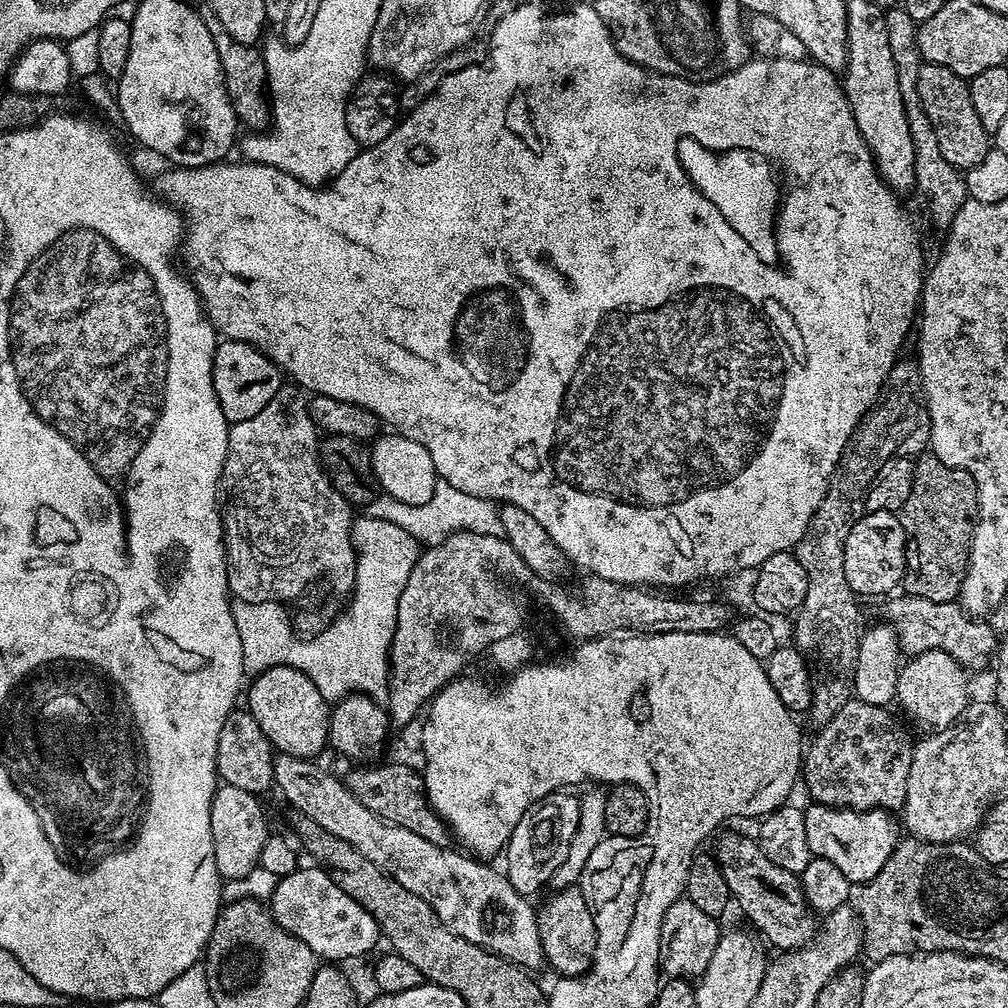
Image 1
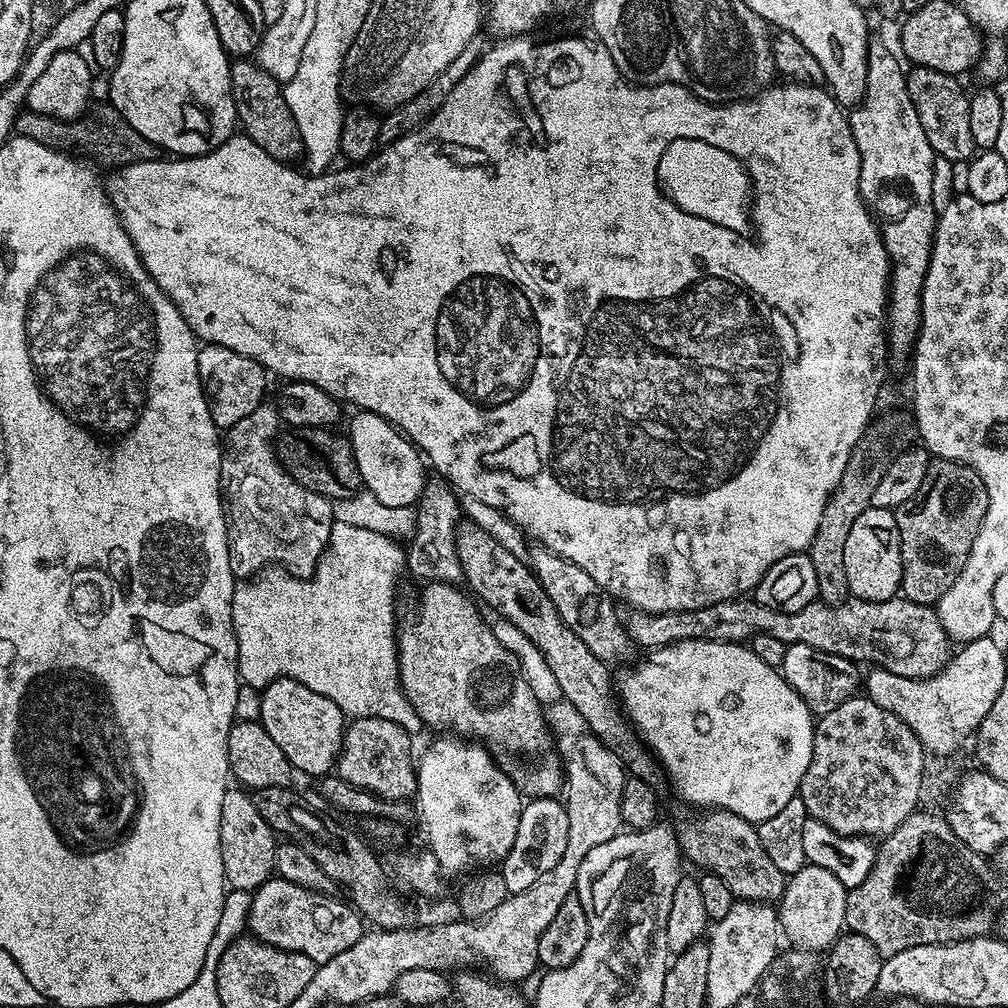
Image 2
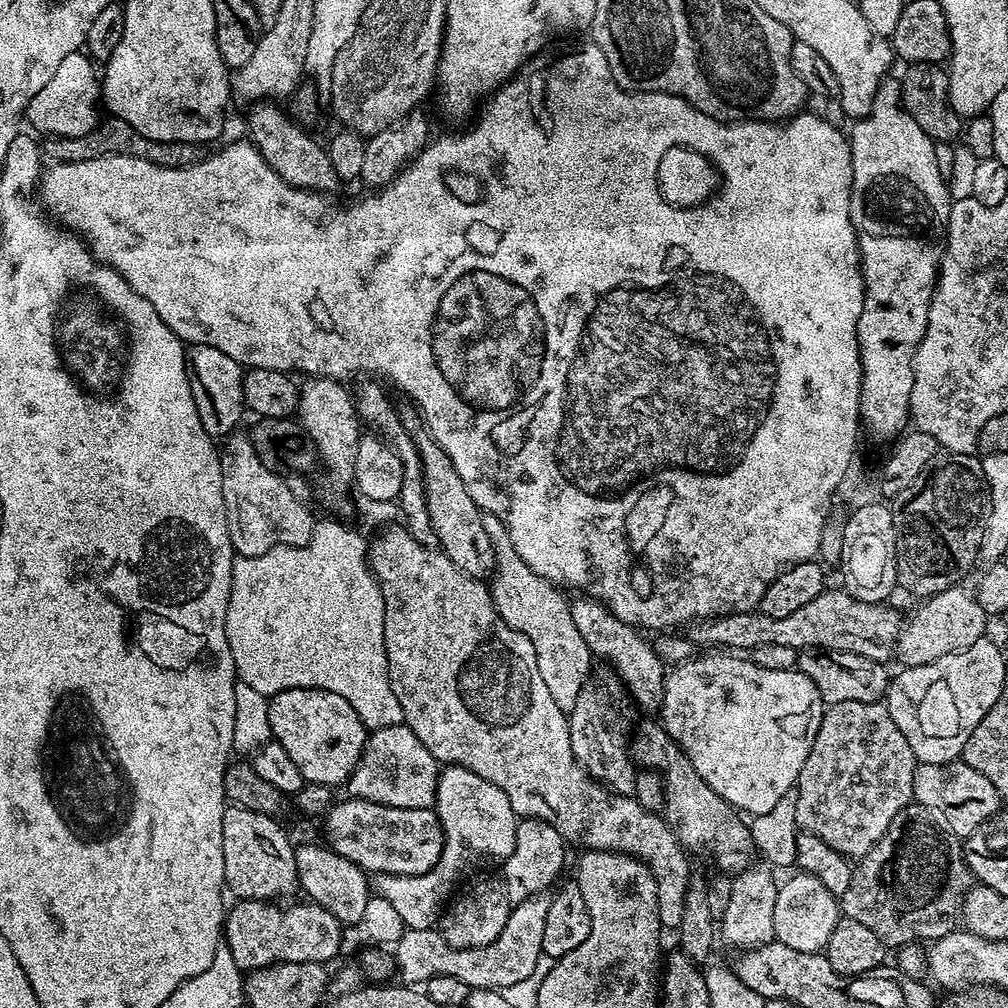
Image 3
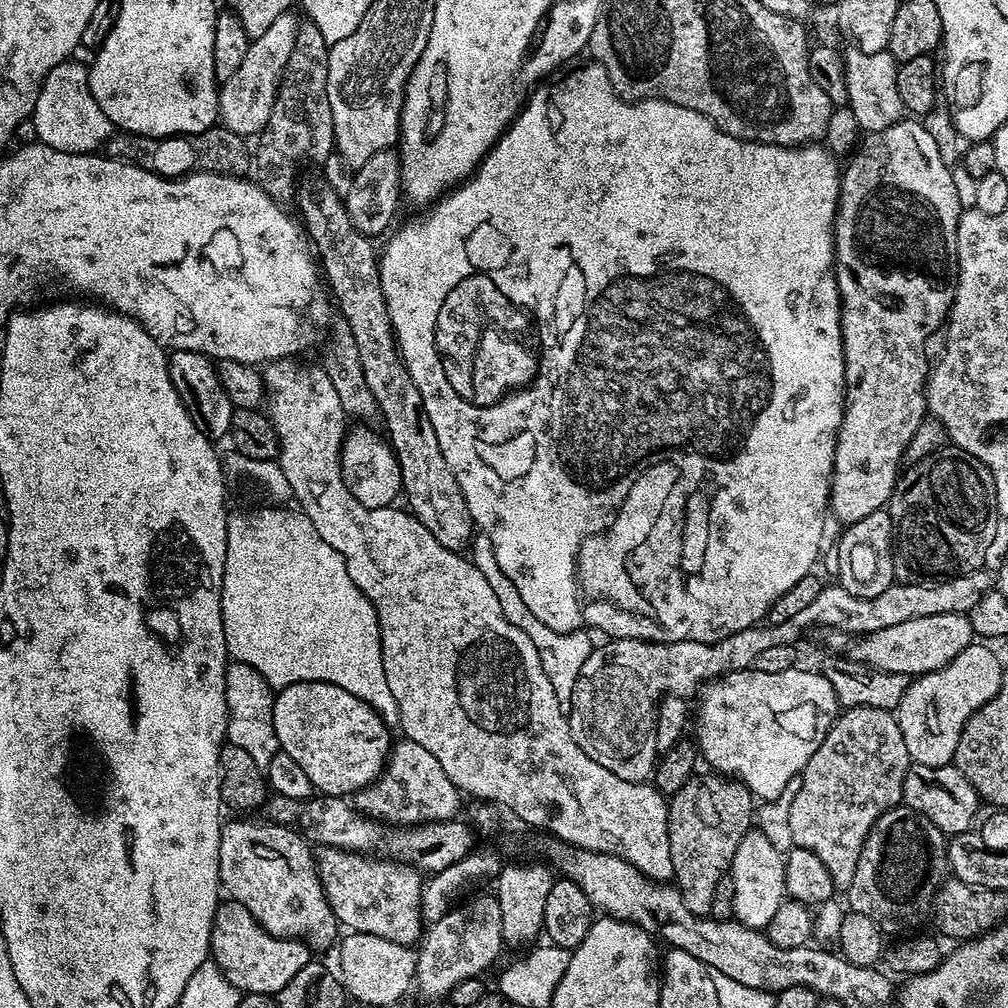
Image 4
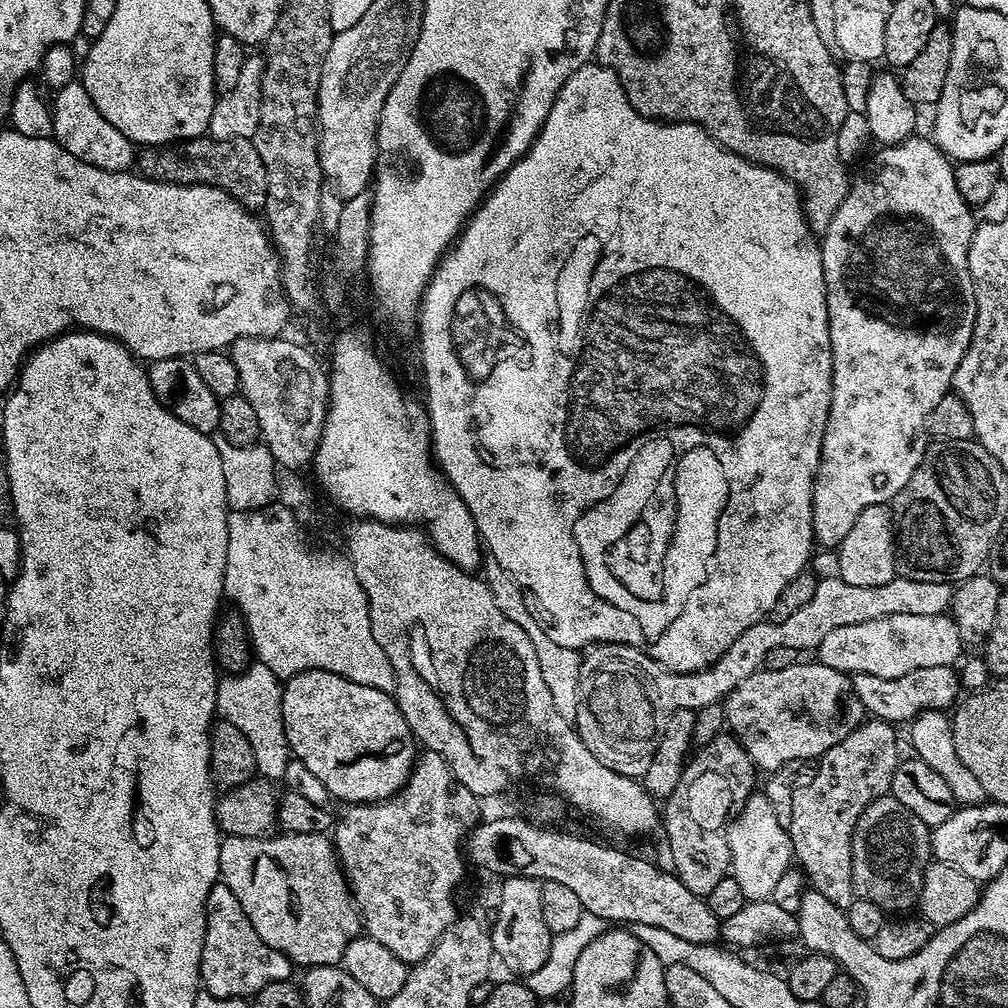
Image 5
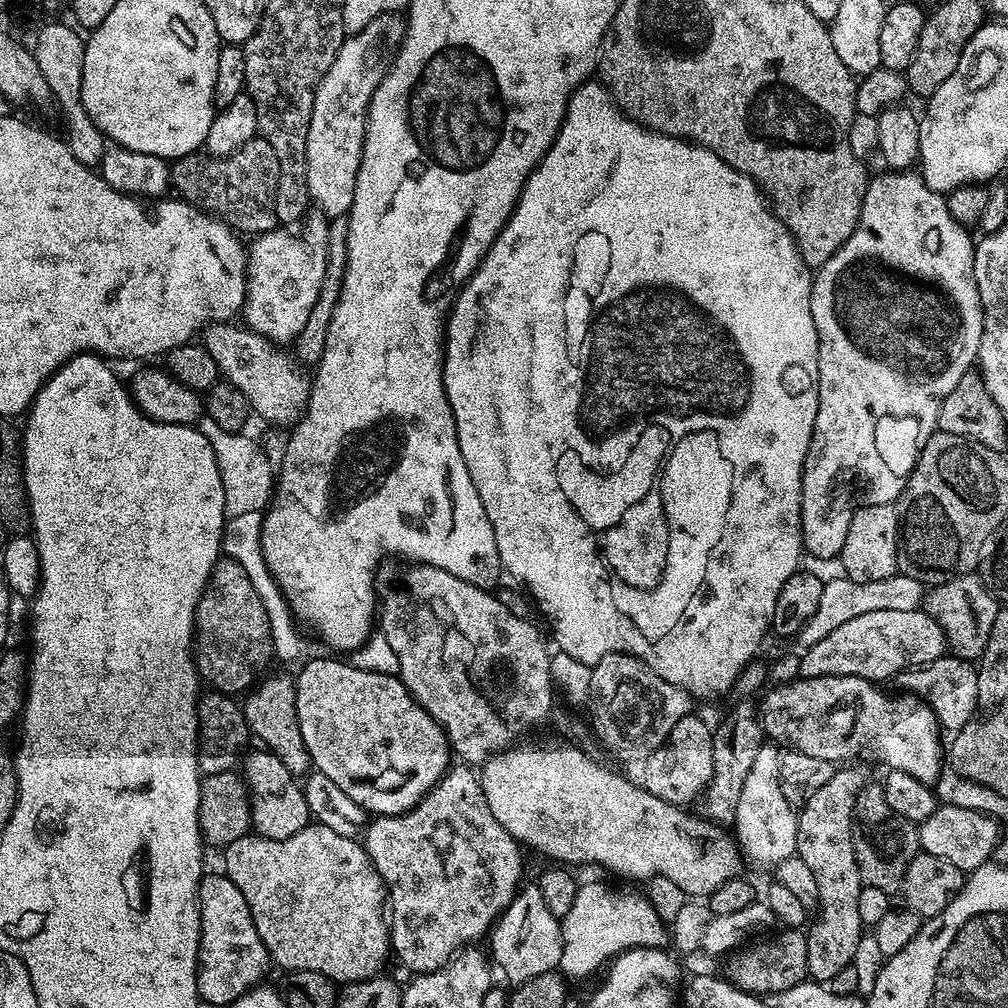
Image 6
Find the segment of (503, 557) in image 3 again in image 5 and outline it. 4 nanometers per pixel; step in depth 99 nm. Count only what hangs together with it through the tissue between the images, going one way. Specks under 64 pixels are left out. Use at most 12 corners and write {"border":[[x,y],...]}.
{"border":[[499,562],[482,564],[498,610],[522,626],[562,715],[575,717],[581,653],[558,646],[528,613]]}

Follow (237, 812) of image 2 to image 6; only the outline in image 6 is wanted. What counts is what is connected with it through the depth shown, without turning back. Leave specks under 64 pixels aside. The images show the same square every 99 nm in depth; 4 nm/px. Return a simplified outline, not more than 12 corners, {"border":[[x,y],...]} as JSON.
{"border":[[310,822],[223,849],[271,963],[334,982],[390,960],[384,880]]}

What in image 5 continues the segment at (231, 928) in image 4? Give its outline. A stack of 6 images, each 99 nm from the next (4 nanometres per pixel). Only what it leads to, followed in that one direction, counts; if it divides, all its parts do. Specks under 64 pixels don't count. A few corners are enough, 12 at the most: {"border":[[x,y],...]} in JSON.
{"border":[[210,890],[200,983],[218,998],[251,998],[293,974],[246,910]]}

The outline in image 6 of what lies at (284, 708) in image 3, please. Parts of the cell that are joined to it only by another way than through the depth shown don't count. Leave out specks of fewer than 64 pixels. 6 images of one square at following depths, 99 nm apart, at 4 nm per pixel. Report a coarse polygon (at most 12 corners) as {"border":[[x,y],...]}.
{"border":[[305,659],[311,767],[365,813],[408,812],[448,735],[399,675]]}

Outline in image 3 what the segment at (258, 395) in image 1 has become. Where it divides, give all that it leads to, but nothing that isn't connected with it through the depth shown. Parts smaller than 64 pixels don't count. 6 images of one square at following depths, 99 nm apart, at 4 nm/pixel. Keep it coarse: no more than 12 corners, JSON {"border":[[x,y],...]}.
{"border":[[205,344],[185,351],[198,418],[213,438],[245,415],[245,369]]}

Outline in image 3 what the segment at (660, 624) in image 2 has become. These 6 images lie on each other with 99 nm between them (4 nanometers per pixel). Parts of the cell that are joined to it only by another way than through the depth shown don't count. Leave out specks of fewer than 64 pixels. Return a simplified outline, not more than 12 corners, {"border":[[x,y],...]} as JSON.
{"border":[[825,590],[787,618],[753,610],[693,620],[700,650],[781,645],[891,661],[887,603]]}

